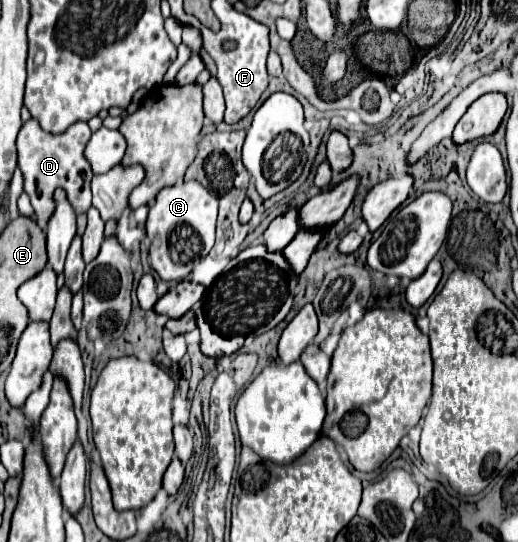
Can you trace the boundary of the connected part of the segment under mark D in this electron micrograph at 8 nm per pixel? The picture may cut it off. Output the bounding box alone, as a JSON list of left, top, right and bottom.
[18,117,92,229]

